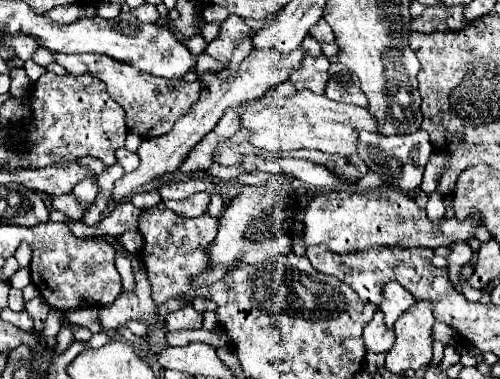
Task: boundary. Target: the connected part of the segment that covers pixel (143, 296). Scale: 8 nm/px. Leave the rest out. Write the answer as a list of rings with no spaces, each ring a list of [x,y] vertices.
[[[138,254],[132,256],[132,272],[136,280],[134,290],[122,290],[114,304],[100,308],[100,324],[104,330],[124,326],[132,318],[144,320],[146,324],[156,320],[156,304],[150,298],[150,280]]]

